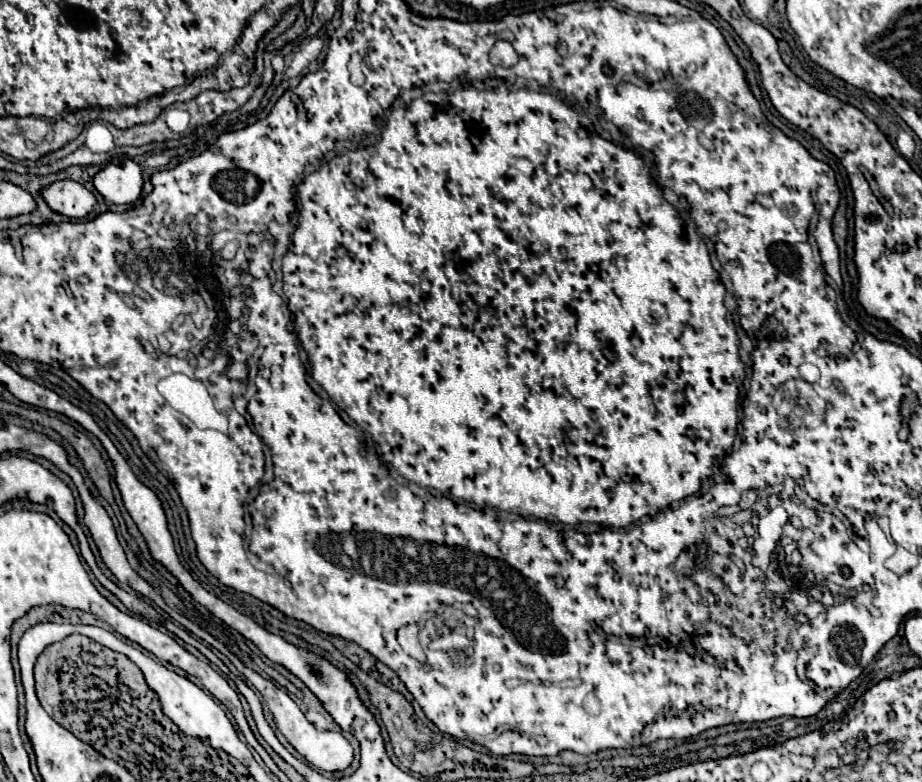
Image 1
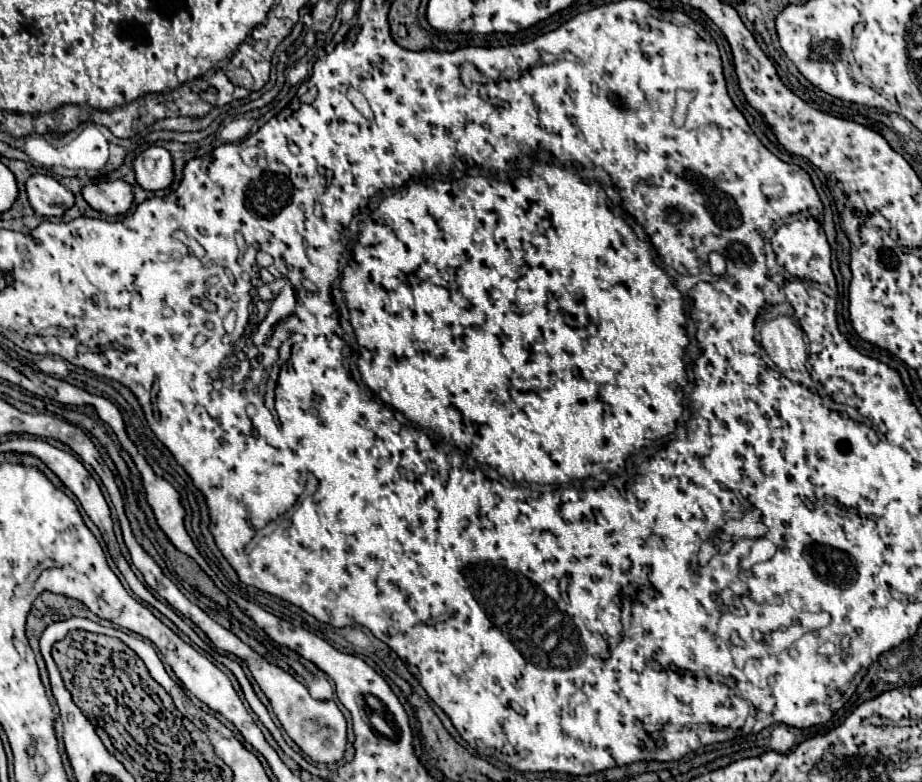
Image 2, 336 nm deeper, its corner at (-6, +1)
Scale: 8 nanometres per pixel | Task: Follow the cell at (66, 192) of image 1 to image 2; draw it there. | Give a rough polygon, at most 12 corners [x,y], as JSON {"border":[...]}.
{"border":[[122,180],[84,186],[90,208],[126,214],[132,188]]}

